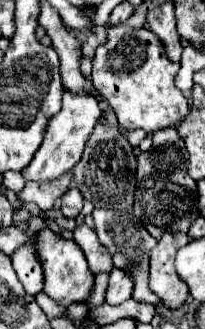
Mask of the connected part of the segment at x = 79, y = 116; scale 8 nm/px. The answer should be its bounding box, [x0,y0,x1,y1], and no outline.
[22,92,102,182]

